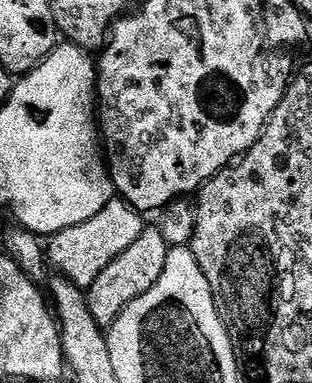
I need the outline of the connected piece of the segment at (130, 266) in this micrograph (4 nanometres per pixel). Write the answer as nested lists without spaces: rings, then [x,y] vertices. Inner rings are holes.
[[[143,225],[140,236],[136,236],[131,246],[124,248],[124,252],[120,252],[120,256],[116,256],[116,260],[112,260],[112,264],[108,264],[108,268],[104,268],[104,272],[100,272],[100,276],[96,276],[86,290],[88,312],[92,312],[96,324],[108,328],[117,320],[120,312],[132,304],[132,300],[144,296],[144,292],[148,292],[148,288],[160,280],[171,248],[157,225]]]

